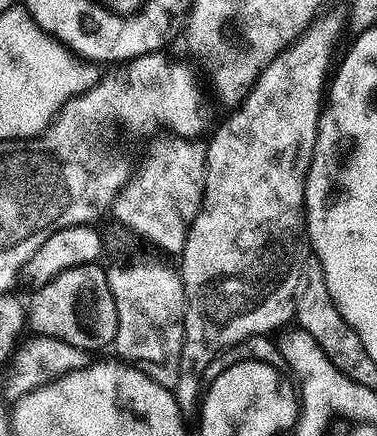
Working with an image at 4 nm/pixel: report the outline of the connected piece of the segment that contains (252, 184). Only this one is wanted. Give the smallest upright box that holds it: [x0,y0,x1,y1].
[173,19,339,419]

